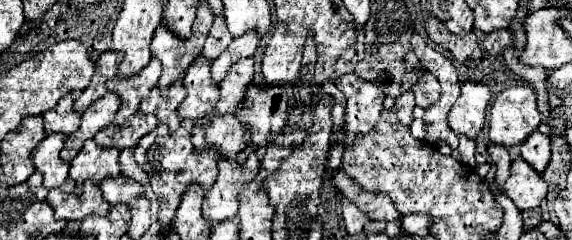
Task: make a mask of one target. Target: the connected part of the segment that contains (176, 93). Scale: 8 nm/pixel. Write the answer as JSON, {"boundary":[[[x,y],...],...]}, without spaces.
{"boundary":[[[182,78],[176,80],[172,83],[172,86],[169,89],[169,102],[173,107],[177,107],[186,97],[186,90],[184,88]]]}

